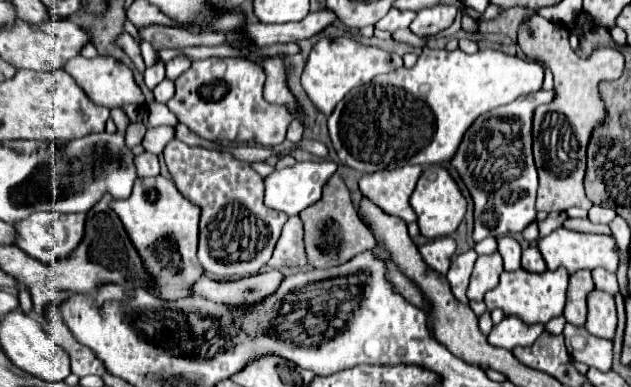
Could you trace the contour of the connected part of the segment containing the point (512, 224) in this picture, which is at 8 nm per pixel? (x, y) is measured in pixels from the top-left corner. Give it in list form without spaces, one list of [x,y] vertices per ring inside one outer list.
[[[554,90],[524,94],[518,100],[480,116],[466,132],[452,166],[460,172],[474,200],[474,242],[486,236],[506,236],[522,232],[536,220],[536,188],[538,172],[532,158],[532,116],[534,108],[548,104],[556,96]]]

